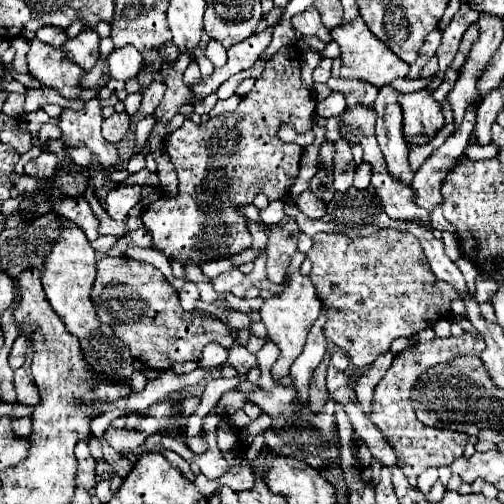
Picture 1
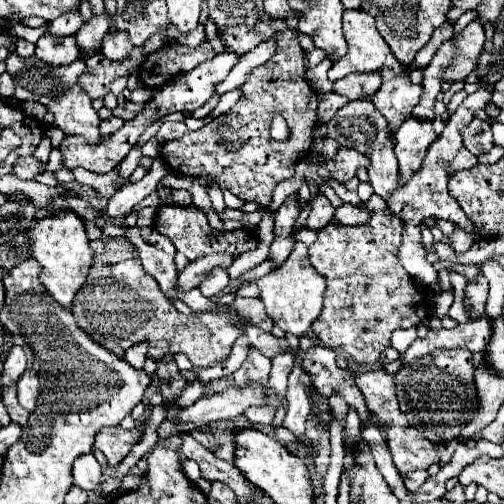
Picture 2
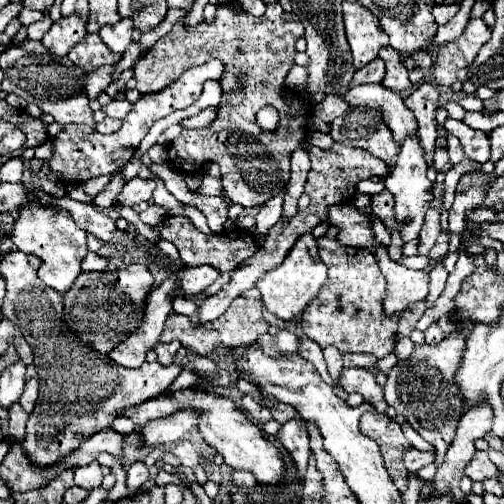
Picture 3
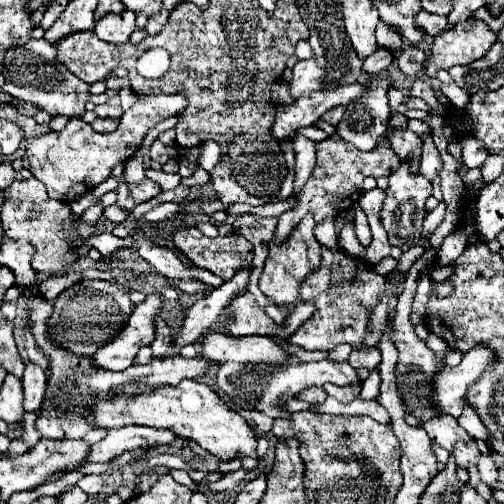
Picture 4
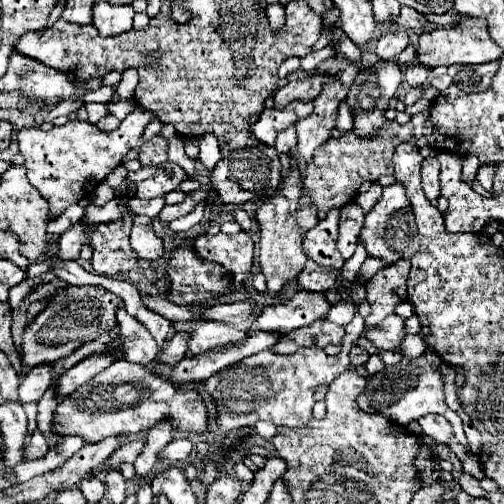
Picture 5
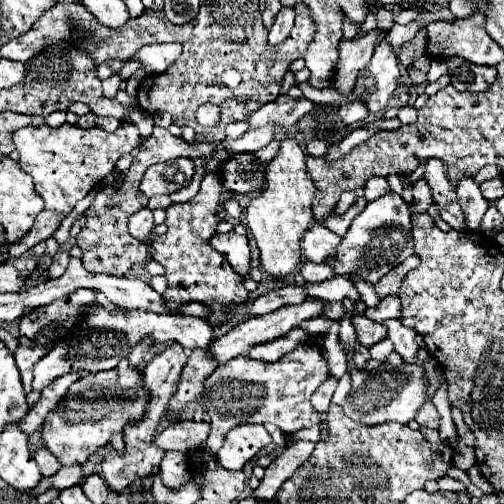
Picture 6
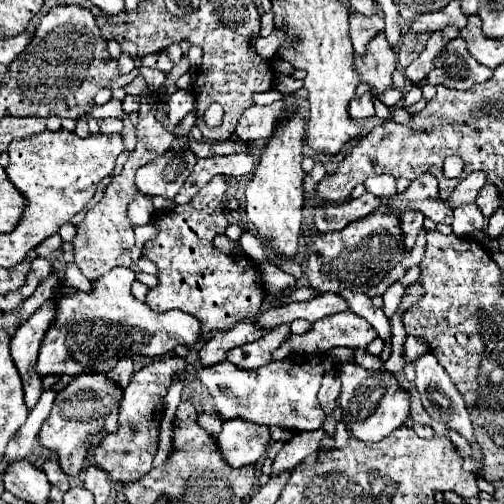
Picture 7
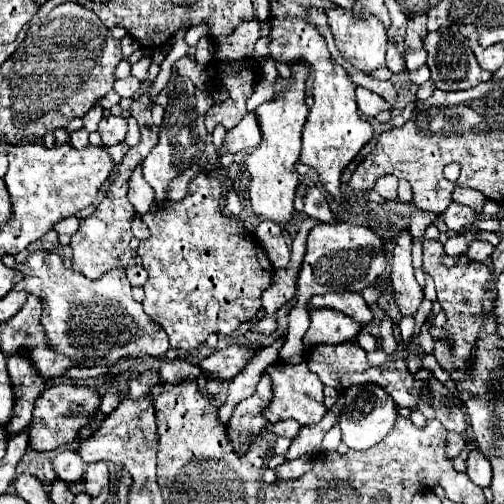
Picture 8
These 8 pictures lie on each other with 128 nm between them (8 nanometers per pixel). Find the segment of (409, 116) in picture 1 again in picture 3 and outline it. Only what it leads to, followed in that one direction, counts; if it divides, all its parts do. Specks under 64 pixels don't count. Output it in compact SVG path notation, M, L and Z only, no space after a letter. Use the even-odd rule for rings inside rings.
M416 138L404 140L400 154L398 154L398 162L396 162L394 170L390 172L390 176L384 180L384 184L394 194L394 218L398 222L402 240L404 242L416 240L418 232L422 228L422 222L424 222L424 212L426 212L424 204L428 204L432 200L432 182L426 178L424 152L420 152L420 144Z

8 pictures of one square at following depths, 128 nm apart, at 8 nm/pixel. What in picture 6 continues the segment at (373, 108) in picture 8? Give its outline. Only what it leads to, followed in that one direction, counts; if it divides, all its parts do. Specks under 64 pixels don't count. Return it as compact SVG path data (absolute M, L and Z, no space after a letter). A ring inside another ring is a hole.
M352 102L352 104L342 104L338 108L338 116L342 120L342 124L356 124L356 122L364 122L368 118L368 108L362 102Z

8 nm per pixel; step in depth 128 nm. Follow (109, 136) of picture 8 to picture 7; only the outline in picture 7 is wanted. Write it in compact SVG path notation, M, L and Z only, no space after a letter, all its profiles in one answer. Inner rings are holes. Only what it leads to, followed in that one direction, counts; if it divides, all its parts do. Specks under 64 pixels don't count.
M102 118L100 128L102 128L102 134L120 134L122 132L122 120L120 118Z

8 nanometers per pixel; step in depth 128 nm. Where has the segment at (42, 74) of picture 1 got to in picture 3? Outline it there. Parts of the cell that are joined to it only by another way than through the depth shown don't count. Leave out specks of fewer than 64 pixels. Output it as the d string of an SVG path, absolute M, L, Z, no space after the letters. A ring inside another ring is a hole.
M68 16L54 22L54 26L44 34L42 44L52 54L68 54L68 50L86 36L86 18Z

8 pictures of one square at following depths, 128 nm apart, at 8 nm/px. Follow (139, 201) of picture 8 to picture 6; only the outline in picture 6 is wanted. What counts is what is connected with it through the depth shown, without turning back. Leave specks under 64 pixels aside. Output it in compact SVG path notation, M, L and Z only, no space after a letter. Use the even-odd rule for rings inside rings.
M142 208L138 212L134 212L128 220L128 228L130 228L130 234L140 238L140 240L148 240L150 238L150 230L154 228L154 222L152 222L152 210L150 208Z

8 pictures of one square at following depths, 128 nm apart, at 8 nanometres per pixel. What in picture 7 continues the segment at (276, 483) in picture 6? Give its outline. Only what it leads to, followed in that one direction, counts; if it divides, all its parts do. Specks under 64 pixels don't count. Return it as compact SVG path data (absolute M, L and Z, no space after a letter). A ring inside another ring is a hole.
M324 428L294 434L294 438L288 440L284 448L278 452L278 456L274 458L272 474L280 474L280 472L296 468L308 454L314 454L318 450L318 442L322 438L324 438Z

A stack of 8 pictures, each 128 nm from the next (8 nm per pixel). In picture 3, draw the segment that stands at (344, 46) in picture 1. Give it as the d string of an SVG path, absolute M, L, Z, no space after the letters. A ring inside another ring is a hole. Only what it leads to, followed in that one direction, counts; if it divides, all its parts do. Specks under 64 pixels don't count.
M344 2L344 24L356 68L372 62L378 50L388 44L378 18L360 2Z

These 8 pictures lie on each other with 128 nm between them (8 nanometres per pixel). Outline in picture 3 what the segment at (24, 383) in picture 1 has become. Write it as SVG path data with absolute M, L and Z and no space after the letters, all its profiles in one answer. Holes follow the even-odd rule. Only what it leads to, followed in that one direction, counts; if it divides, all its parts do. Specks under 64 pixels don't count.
M28 366L28 370L26 370L26 390L24 390L24 396L20 398L20 406L26 412L34 410L36 392L38 392L38 388L36 388L36 370L34 370L34 366Z

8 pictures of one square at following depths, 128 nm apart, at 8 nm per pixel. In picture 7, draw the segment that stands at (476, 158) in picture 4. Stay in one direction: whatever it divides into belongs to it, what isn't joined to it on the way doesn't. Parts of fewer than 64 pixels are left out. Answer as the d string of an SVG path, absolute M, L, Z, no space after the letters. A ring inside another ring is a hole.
M464 204L460 208L454 210L454 222L452 222L452 230L456 236L470 236L470 232L484 228L486 226L486 218L482 216L480 208L476 208L476 204Z

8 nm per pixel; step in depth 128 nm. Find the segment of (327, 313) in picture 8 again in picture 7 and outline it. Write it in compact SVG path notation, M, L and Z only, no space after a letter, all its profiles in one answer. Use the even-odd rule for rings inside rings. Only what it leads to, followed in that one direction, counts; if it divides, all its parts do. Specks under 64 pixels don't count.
M336 312L336 314L330 314L326 318L320 318L312 324L312 328L306 332L306 334L290 334L286 338L286 342L274 350L272 358L274 360L282 360L290 354L324 354L326 350L334 348L334 346L350 346L350 348L366 348L368 342L372 342L376 338L376 330L364 320L360 318L358 314L354 312Z

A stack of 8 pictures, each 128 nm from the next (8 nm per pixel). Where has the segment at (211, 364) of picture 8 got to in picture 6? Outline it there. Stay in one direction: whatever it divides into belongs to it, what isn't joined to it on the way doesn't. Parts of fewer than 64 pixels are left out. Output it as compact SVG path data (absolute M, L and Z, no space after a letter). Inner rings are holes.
M294 328L294 330L290 330L288 334L284 334L284 336L278 338L278 340L252 346L252 348L248 350L246 358L262 360L262 362L276 362L276 360L280 360L284 354L292 352L298 344L308 342L310 338L312 338L312 336L306 334L302 328Z

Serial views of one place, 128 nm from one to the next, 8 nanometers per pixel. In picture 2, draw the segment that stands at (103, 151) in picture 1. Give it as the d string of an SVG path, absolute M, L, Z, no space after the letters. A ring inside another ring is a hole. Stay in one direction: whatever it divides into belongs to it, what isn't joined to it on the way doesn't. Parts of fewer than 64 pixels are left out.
M16 50L10 52L6 58L6 72L14 78L18 100L32 100L44 104L54 114L54 126L58 126L64 134L78 134L84 136L88 144L96 144L96 140L100 140L100 118L92 108L88 94L78 84L78 76L84 72L84 68L86 64L82 60L76 60L66 66L52 66L48 62L38 60L36 56L22 58Z

